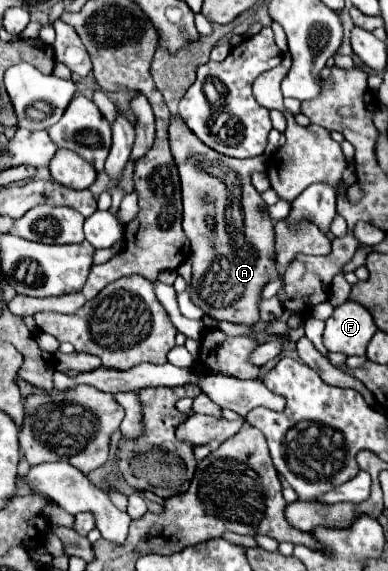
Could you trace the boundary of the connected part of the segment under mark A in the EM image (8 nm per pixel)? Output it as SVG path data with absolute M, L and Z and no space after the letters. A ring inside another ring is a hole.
M180 116L172 118L168 134L172 156L176 160L182 182L182 226L192 242L192 286L188 290L190 298L216 320L254 326L260 320L260 290L278 274L272 260L272 220L268 218L264 200L250 182L250 174L254 170L266 170L266 158L256 156L248 160L238 160L218 154L194 136L180 120ZM206 214L214 214L216 218L214 232L204 226Z

